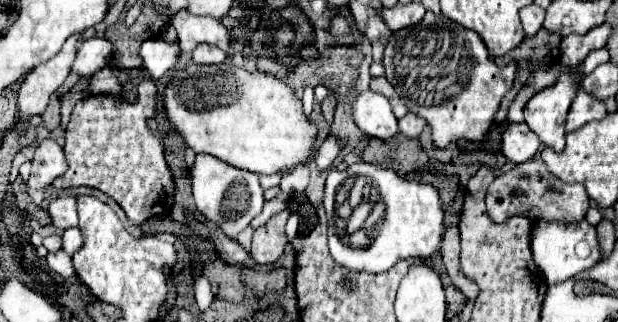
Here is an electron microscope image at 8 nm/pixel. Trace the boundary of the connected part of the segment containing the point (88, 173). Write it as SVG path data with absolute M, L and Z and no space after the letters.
M152 80L140 82L140 92L134 102L126 102L116 96L90 96L76 102L70 124L66 128L64 154L68 170L54 180L54 188L90 186L112 196L128 216L130 226L142 226L148 218L168 212L166 198L170 196L170 208L174 202L174 178L164 158L164 144L148 128L148 118L156 116L158 88Z

